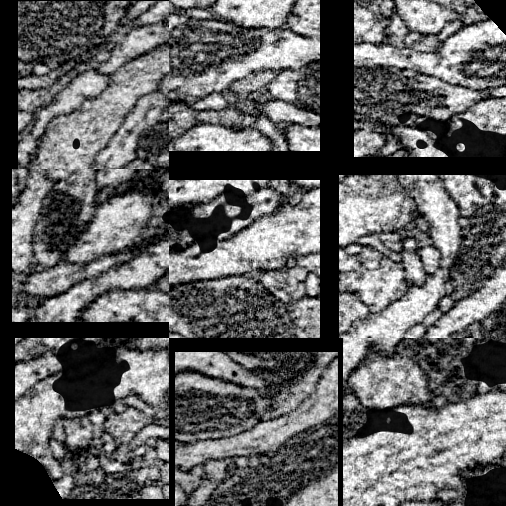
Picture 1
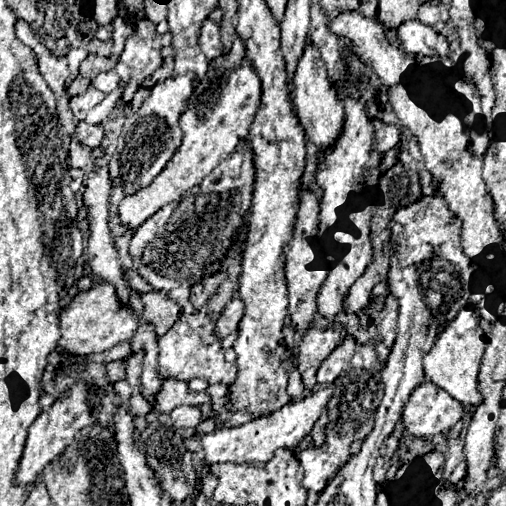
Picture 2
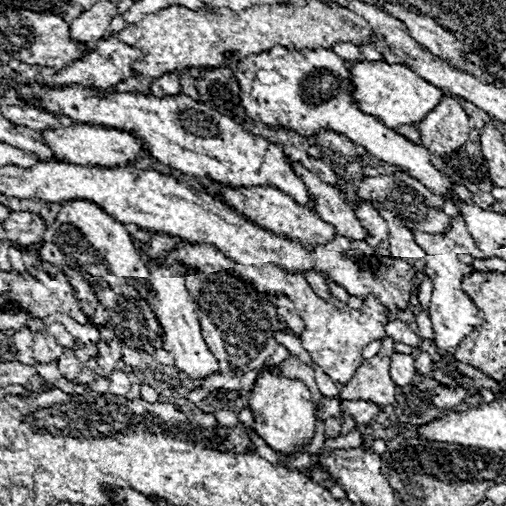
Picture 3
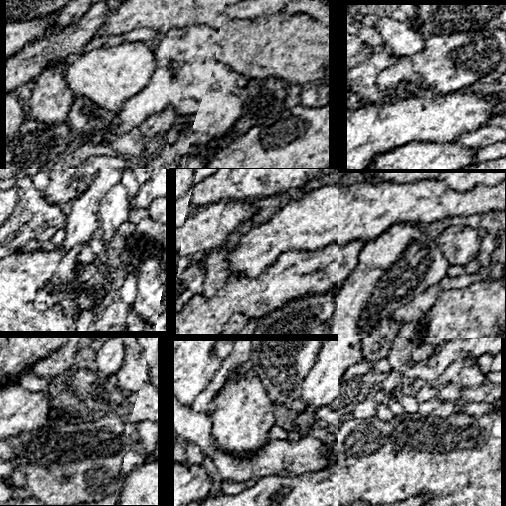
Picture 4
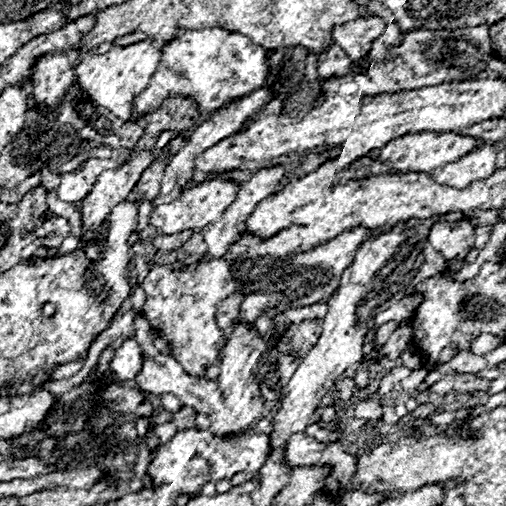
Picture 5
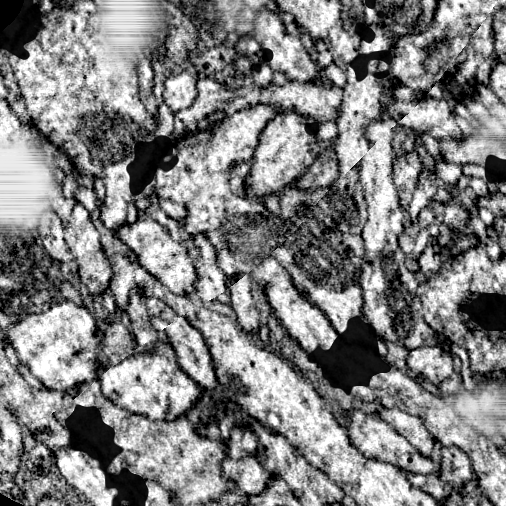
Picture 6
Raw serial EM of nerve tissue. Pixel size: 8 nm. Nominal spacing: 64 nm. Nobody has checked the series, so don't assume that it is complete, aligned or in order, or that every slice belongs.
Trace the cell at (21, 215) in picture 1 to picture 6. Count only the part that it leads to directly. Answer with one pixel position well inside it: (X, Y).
(249, 470)

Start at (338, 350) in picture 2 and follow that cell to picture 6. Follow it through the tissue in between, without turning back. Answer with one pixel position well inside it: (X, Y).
(81, 92)

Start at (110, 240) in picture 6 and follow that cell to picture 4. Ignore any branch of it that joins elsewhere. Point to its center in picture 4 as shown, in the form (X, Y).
(141, 170)

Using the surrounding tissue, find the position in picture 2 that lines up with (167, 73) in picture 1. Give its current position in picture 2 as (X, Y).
(460, 226)

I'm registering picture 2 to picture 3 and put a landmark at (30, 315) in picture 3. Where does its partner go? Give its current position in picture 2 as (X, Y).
(117, 47)

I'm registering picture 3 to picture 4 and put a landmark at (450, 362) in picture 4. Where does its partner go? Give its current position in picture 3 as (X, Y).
(62, 344)

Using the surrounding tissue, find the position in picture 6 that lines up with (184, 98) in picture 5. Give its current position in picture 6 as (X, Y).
(109, 352)

